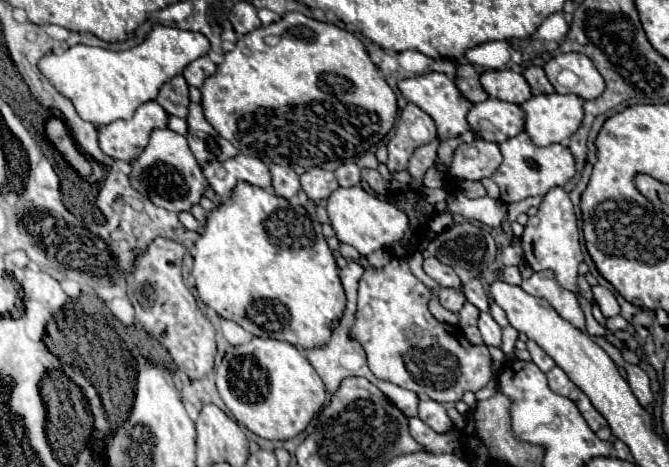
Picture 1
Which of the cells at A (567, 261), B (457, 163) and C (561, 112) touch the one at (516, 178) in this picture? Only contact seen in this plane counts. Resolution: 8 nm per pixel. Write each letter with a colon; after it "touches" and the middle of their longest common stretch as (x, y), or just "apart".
A: touches (550, 189)
B: touches (500, 162)
C: touches (539, 145)

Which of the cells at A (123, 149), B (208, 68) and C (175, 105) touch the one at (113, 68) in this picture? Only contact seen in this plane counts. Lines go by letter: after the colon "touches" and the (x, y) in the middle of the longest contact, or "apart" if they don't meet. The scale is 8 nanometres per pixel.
A: touches (133, 113)
B: touches (192, 61)
C: touches (164, 83)

